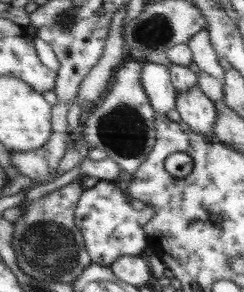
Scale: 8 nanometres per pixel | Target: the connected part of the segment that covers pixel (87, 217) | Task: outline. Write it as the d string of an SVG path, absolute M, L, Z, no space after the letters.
M99 180L97 185L84 189L75 207L75 226L83 234L85 249L88 251L92 263L99 263L103 267L110 267L119 257L139 256L147 246L147 235L144 226L153 217L153 208L146 206L141 210L134 209L125 196L122 184Z

